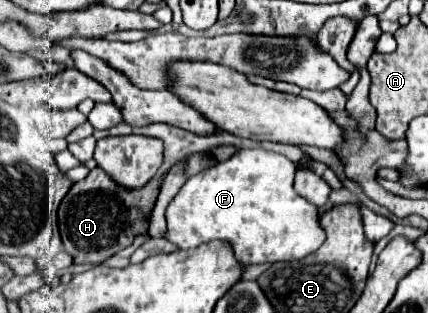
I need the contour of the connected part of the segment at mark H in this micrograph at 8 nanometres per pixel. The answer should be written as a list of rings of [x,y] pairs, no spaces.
[[[95,167],[91,173],[75,183],[67,197],[59,205],[59,231],[65,251],[73,257],[73,265],[101,265],[111,255],[129,247],[139,231],[141,237],[147,237],[147,215],[151,213],[155,199],[159,195],[161,177],[151,179],[141,189],[125,189],[111,181],[111,177]]]

